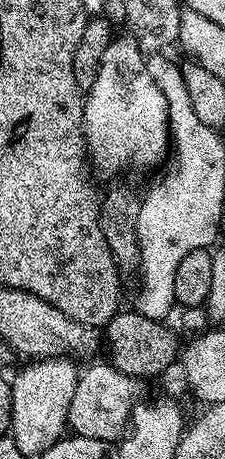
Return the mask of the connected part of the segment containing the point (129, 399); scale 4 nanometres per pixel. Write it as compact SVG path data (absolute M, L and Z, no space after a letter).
M96 361L94 364L91 364L96 364L96 366L91 366L88 368L88 370L84 369L82 373L80 373L79 375L79 379L77 380L77 388L73 392L73 400L69 404L69 416L67 417L67 425L72 435L81 438L96 438L97 440L101 440L102 442L114 443L116 440L122 439L124 437L125 431L128 429L132 413L137 406L137 403L135 403L135 397L137 397L139 394L140 383L136 381L136 379L130 378L128 374L122 374L116 366L112 366L108 364L106 361L103 361L104 363L98 362L99 361Z

